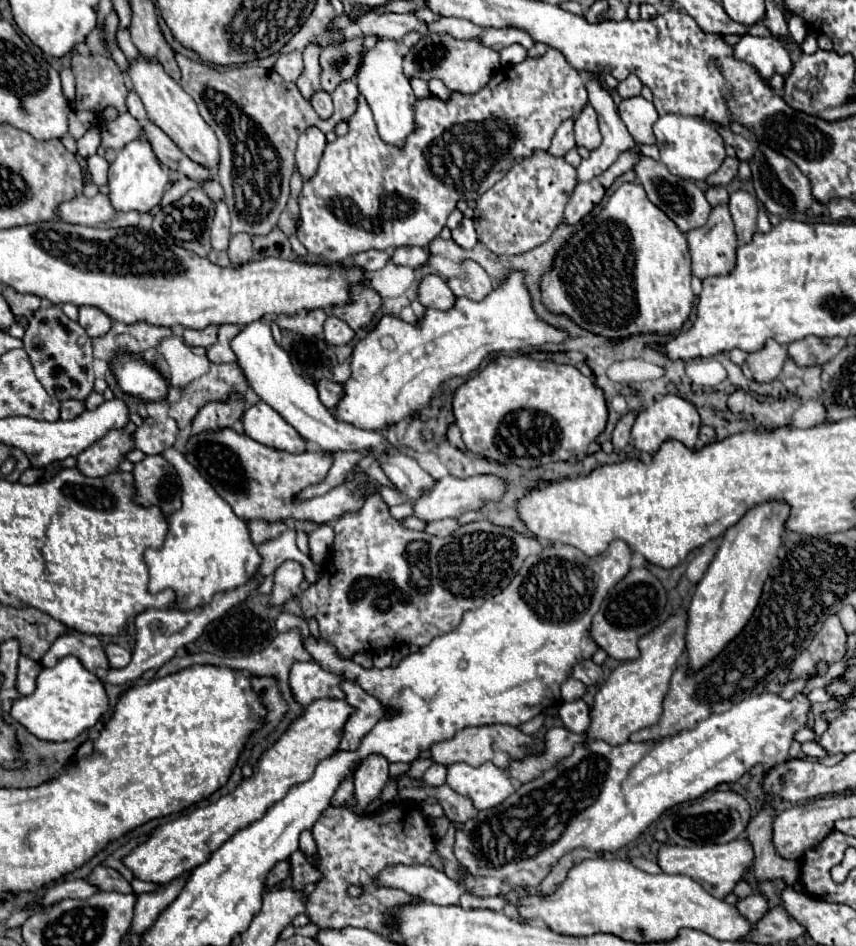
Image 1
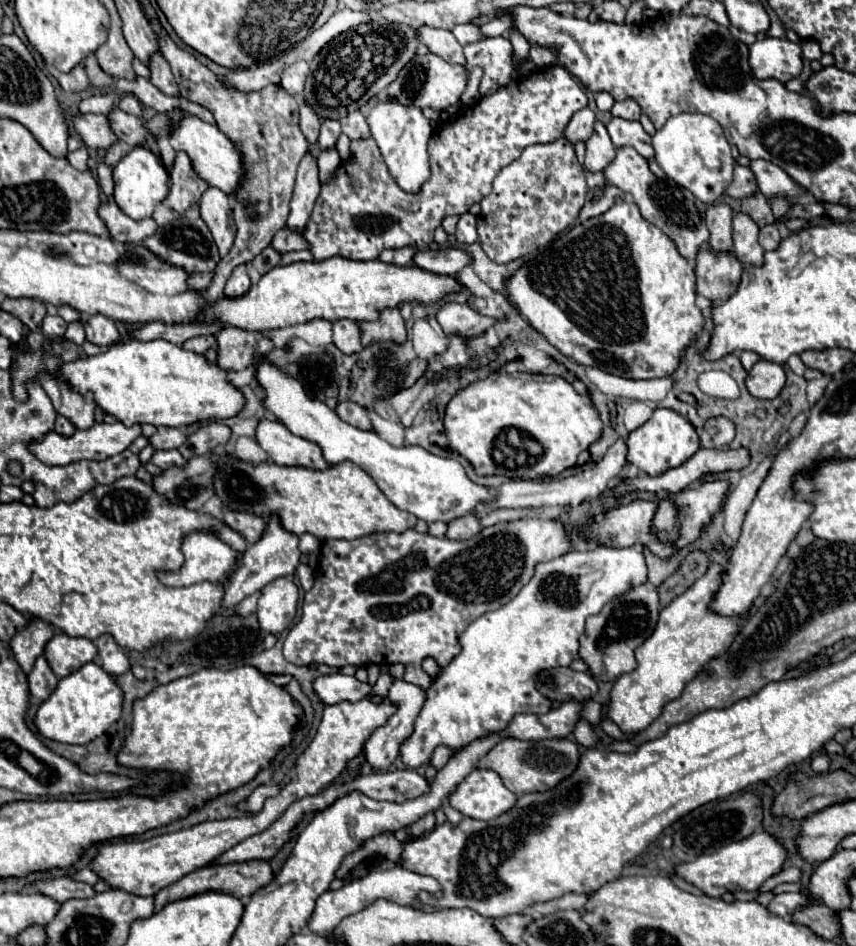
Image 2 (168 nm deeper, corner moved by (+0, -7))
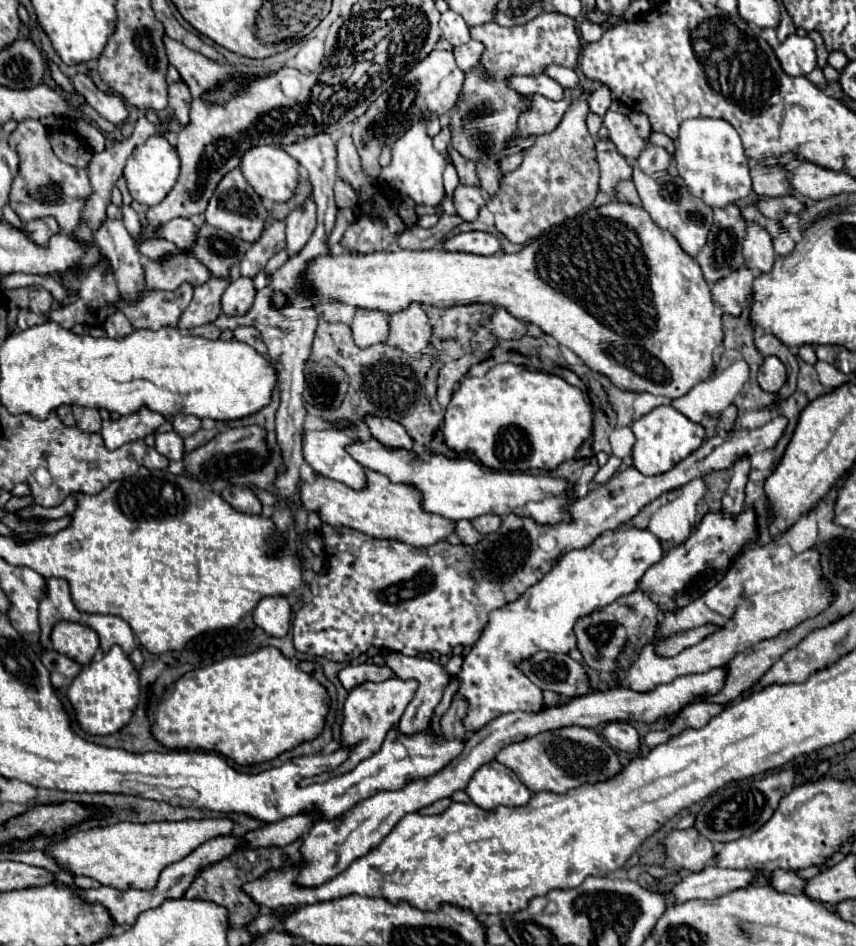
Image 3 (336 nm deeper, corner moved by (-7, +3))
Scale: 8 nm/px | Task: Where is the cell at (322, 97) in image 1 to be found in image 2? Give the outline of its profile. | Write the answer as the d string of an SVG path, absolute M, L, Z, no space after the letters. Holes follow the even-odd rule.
M324 119L322 127L320 127L320 137L318 137L320 147L322 149L334 147L338 135L340 135L340 123L338 123L338 119Z

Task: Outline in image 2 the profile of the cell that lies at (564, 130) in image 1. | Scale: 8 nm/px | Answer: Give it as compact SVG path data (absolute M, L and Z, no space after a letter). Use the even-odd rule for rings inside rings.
M586 107L586 109L580 109L572 119L570 123L566 125L564 129L564 137L574 145L578 141L586 141L586 137L590 137L590 133L594 131L594 113Z

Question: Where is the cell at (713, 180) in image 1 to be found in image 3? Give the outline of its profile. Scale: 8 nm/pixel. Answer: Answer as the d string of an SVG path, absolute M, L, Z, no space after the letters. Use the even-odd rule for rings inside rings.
M773 167L773 169L765 169L765 171L751 171L751 179L753 179L753 191L759 197L791 197L791 195L795 195L791 181L789 181L789 173L785 169Z

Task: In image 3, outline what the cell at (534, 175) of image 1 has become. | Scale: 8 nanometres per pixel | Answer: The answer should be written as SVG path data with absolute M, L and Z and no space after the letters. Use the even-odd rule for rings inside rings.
M583 91L581 97L569 105L557 129L541 135L525 153L523 163L505 175L499 193L487 199L487 207L495 215L495 227L509 241L527 243L537 239L549 227L577 217L595 201L599 191L599 165L595 141L585 125L589 95L591 91Z

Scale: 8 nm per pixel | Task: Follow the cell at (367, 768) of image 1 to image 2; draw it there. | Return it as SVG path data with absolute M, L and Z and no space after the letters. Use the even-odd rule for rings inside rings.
M398 679L398 681L392 683L392 687L390 687L390 691L388 691L388 697L390 697L392 705L396 705L396 711L394 711L394 715L388 717L388 721L386 721L382 727L374 729L372 735L370 735L370 739L366 741L366 761L370 763L372 769L378 769L378 771L388 769L388 767L396 761L396 757L398 757L398 747L400 747L400 743L412 733L412 723L414 723L416 715L418 715L420 709L422 709L424 691L422 691L420 687L416 687L416 685L410 685L410 683L402 681L402 679Z

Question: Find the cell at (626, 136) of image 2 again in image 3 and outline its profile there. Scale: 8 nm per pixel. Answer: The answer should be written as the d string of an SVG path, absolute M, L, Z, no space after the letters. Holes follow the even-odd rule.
M607 111L603 117L603 125L609 131L609 139L627 161L633 161L637 155L641 155L647 143L637 135L637 131L633 131L633 123L629 123L627 115Z

